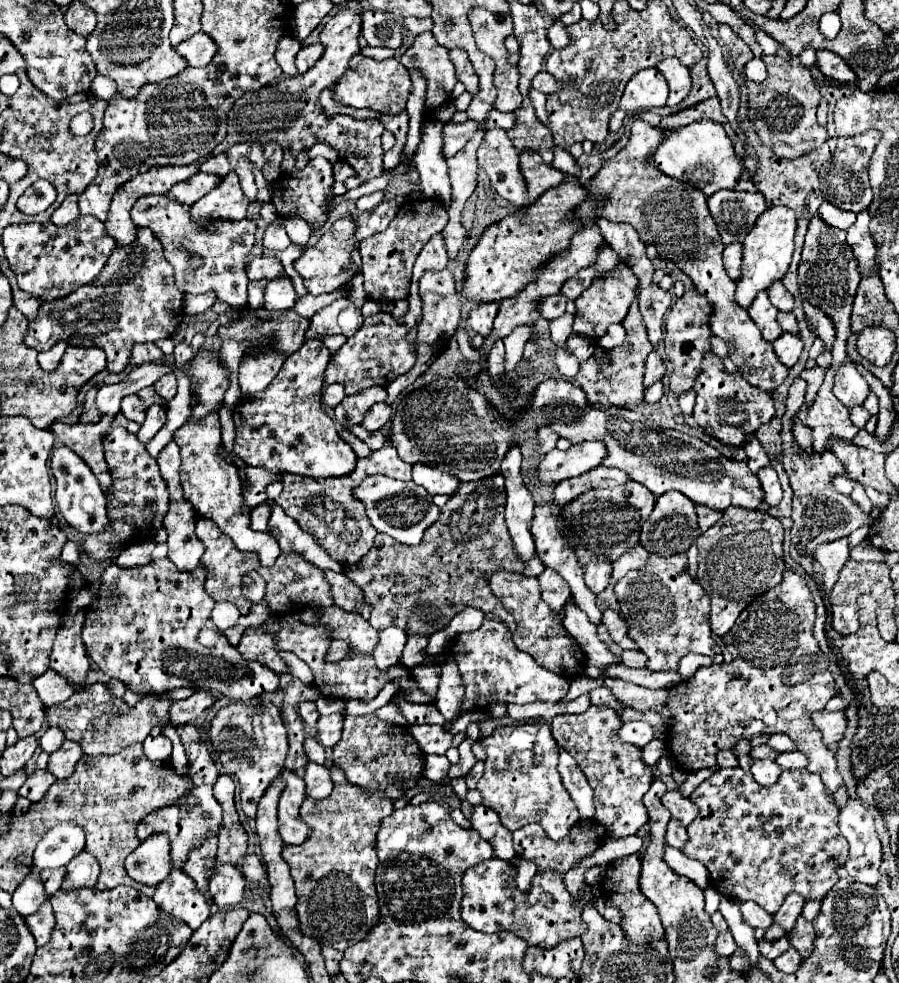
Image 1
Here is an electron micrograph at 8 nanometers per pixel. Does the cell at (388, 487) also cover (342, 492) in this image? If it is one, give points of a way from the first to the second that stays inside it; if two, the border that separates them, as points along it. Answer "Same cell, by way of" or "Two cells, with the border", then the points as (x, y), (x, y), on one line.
Two cells, with the border (365, 510), (365, 506), (361, 505), (361, 502), (353, 497), (352, 490), (353, 487), (358, 487), (368, 476), (384, 475), (407, 481)

